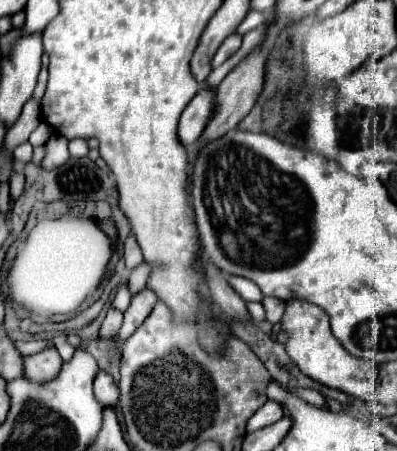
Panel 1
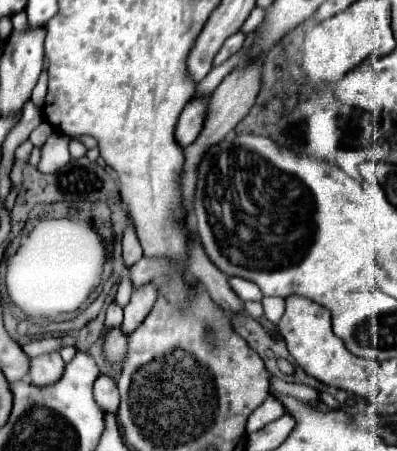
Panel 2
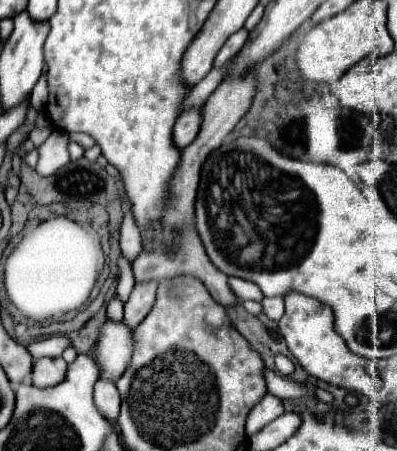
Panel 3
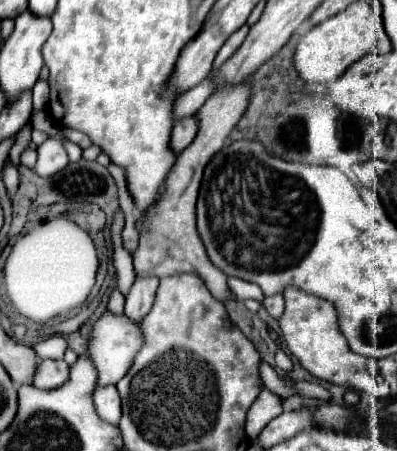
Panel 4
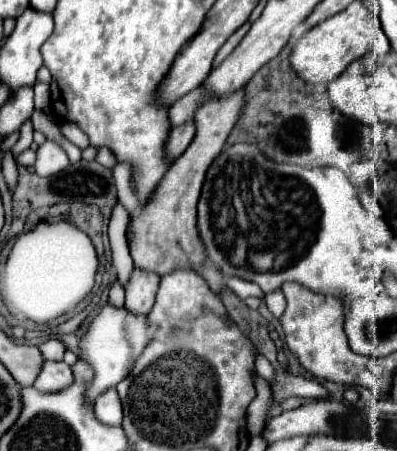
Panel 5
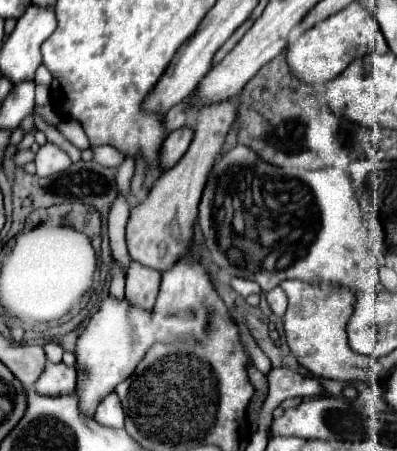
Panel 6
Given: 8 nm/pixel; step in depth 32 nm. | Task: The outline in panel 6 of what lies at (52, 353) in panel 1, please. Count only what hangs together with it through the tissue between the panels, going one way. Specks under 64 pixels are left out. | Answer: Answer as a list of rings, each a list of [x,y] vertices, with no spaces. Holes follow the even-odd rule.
[[[64,362],[60,364],[46,364],[44,374],[38,378],[36,382],[36,392],[44,394],[44,396],[64,396],[64,394],[72,394],[72,370],[68,368]]]

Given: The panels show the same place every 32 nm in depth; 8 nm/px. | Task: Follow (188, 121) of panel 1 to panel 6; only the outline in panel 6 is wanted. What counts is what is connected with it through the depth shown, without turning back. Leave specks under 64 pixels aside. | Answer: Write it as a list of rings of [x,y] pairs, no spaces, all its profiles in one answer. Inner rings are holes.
[[[188,126],[178,128],[166,136],[166,140],[162,142],[160,154],[158,154],[158,166],[162,172],[176,166],[176,162],[186,154],[192,138],[194,138],[194,130]]]

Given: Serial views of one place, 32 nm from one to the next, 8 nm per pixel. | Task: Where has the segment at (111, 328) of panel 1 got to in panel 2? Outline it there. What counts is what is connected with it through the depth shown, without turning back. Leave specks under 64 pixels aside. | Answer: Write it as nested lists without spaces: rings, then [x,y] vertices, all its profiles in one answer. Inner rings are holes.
[[[112,302],[106,310],[104,326],[120,326],[120,324],[122,324],[122,308],[116,302]]]

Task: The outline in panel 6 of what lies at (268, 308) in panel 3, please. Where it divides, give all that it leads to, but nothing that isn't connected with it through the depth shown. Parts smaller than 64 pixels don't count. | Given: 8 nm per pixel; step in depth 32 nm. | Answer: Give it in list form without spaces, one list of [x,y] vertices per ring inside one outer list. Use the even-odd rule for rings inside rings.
[[[280,286],[272,288],[272,292],[268,292],[268,294],[266,294],[266,298],[268,298],[268,304],[270,304],[270,308],[272,308],[272,312],[274,312],[276,316],[282,316],[282,314],[286,312],[288,296],[284,294],[284,290],[282,290]]]

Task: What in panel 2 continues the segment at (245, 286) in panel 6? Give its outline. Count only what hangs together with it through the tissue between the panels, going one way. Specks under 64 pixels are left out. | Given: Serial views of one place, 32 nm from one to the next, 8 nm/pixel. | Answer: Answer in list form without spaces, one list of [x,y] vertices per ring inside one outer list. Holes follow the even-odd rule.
[[[232,276],[232,278],[228,278],[228,282],[230,282],[232,290],[240,296],[242,302],[246,302],[246,300],[256,300],[256,302],[260,302],[260,300],[262,300],[262,292],[260,292],[260,288],[256,288],[256,284],[252,284],[250,280]]]

